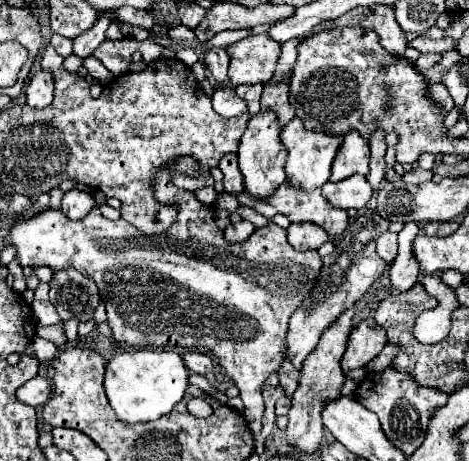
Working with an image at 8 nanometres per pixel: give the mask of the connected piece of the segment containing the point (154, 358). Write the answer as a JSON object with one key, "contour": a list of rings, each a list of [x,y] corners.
{"contour":[[[134,349],[118,353],[108,361],[104,387],[116,417],[128,425],[134,425],[168,415],[174,405],[182,401],[188,389],[188,377],[190,371],[184,367],[184,361],[178,353],[158,349]]]}

